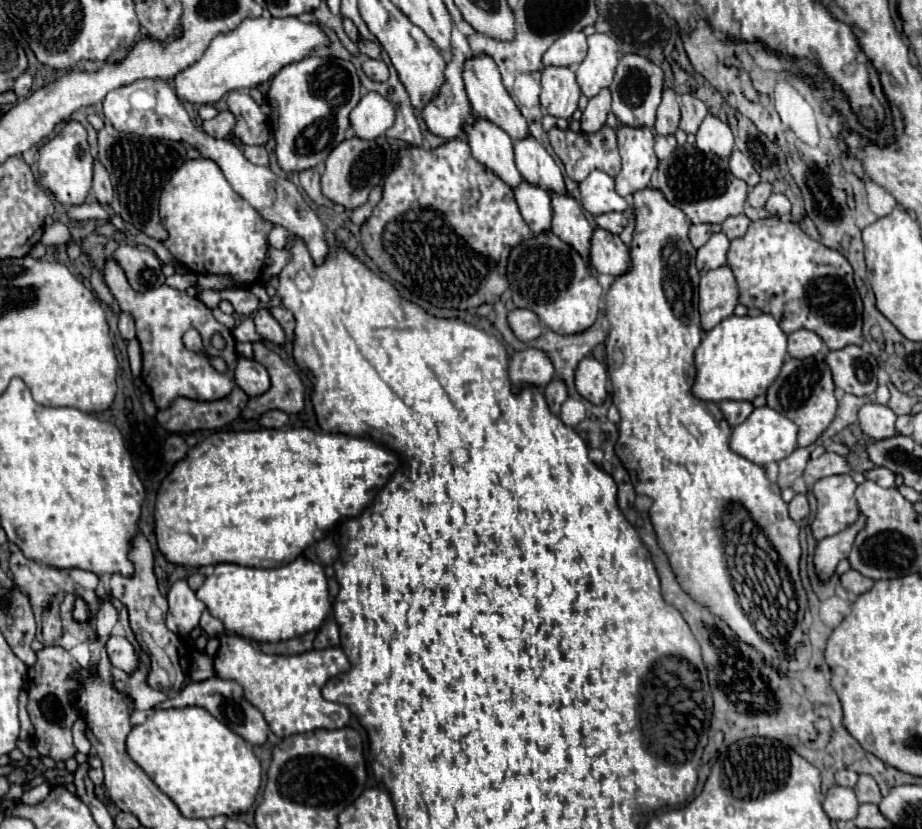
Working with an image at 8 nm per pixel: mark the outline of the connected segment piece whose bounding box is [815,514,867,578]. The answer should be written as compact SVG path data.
M859 514L859 518L849 528L819 540L817 552L815 552L815 568L819 570L821 578L829 578L835 572L837 562L849 556L849 552L853 548L853 542L855 542L855 536L865 526L867 526L867 518L863 514Z

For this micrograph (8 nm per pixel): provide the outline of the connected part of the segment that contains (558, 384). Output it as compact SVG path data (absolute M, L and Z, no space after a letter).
M559 378L551 380L551 382L543 388L543 394L545 394L545 398L547 398L549 410L551 410L553 414L559 414L561 404L567 400L567 386L563 384L563 380L559 380Z

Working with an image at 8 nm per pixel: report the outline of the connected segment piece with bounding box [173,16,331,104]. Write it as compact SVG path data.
M247 18L233 32L213 38L203 56L173 78L175 92L191 104L215 104L231 90L243 90L271 80L283 66L303 60L319 46L331 46L319 24L305 24L299 18Z

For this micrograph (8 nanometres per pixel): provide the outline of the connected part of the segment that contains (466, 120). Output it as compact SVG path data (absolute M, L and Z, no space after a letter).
M453 26L451 44L453 44L451 54L445 54L445 62L449 62L447 68L445 68L445 78L447 78L447 82L445 82L443 88L439 90L439 96L423 108L423 120L425 120L427 128L429 128L435 136L441 136L441 138L445 138L445 140L453 140L453 138L465 136L465 128L475 122L475 114L473 114L471 102L467 100L467 92L465 92L465 86L463 86L463 78L461 78L463 62L465 62L465 58L471 54L471 48L469 48L469 44L467 44L467 36L465 36L457 26Z

